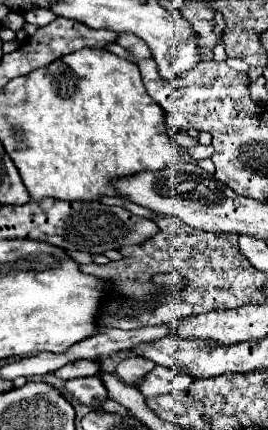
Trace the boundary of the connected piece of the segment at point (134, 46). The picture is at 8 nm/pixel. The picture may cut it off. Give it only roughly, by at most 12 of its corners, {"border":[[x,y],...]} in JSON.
{"border":[[121,33],[117,43],[135,59],[151,57],[139,37]]}

